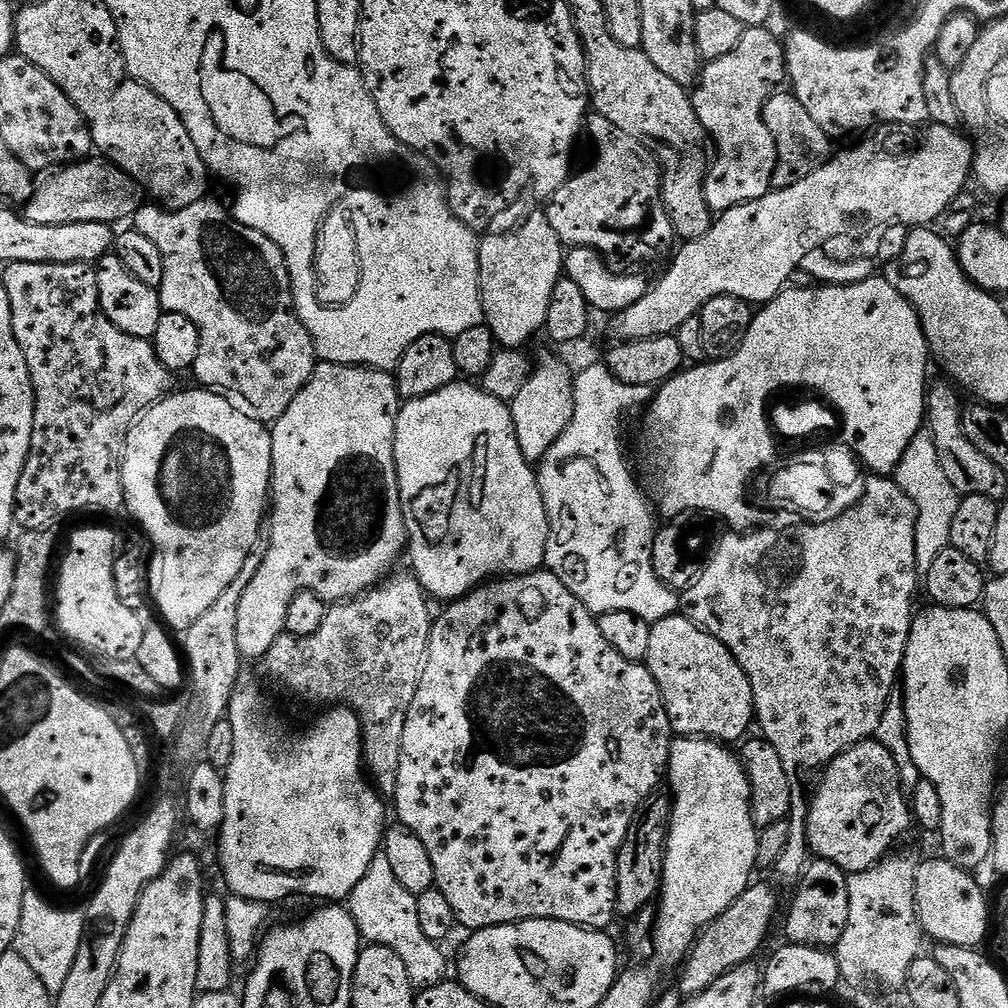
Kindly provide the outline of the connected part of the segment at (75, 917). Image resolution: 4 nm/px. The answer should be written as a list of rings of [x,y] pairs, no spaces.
[[[25,891],[22,898],[22,918],[18,922],[14,949],[38,974],[38,979],[46,986],[49,994],[55,998],[62,990],[66,977],[74,966],[74,958],[78,958],[78,950],[82,946],[84,937],[84,922],[86,916],[83,911],[75,912],[72,908],[55,908],[47,904],[38,893]]]

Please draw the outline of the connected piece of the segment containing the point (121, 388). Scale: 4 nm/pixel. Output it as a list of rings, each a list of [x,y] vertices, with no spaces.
[[[9,264],[3,269],[2,282],[6,286],[6,294],[10,298],[10,313],[12,329],[16,335],[14,344],[24,357],[22,363],[30,370],[32,384],[36,387],[36,409],[34,410],[34,430],[30,442],[30,454],[22,474],[18,478],[16,490],[16,524],[21,529],[49,527],[59,516],[68,516],[71,512],[116,512],[124,508],[124,487],[122,486],[122,470],[120,463],[124,461],[124,447],[128,431],[132,423],[139,418],[140,413],[152,404],[159,404],[165,396],[173,391],[174,373],[160,360],[160,355],[152,347],[151,340],[134,338],[118,326],[114,326],[106,318],[100,308],[100,295],[96,285],[96,273],[88,264]]]

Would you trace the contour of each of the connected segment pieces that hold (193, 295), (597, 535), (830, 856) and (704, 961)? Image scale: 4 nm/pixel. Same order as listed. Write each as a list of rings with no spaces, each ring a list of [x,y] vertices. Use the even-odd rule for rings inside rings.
[[[205,198],[194,202],[190,206],[175,210],[169,210],[167,207],[157,206],[155,203],[148,202],[145,208],[144,205],[137,207],[134,213],[134,221],[136,220],[134,228],[135,231],[146,234],[146,238],[150,238],[150,242],[154,242],[154,246],[158,246],[158,250],[164,259],[164,277],[158,289],[161,309],[164,312],[181,312],[186,314],[186,318],[190,318],[190,322],[194,322],[198,326],[200,331],[200,355],[203,358],[196,361],[194,372],[200,375],[201,381],[199,380],[199,383],[205,389],[219,390],[221,393],[235,398],[239,407],[251,414],[255,420],[275,422],[284,413],[286,406],[290,406],[290,402],[294,402],[294,398],[300,393],[304,383],[311,378],[312,371],[314,371],[318,363],[316,344],[312,340],[312,335],[306,330],[306,326],[300,321],[299,316],[296,315],[292,298],[292,277],[288,274],[288,263],[285,262],[280,247],[266,234],[241,224],[239,219],[234,218],[231,211],[228,213],[218,201],[212,199]]]
[[[603,363],[592,364],[589,368],[582,369],[581,372],[577,371],[574,376],[574,383],[576,385],[576,389],[574,390],[574,418],[570,418],[570,426],[566,426],[564,433],[556,439],[554,444],[550,446],[550,450],[546,450],[546,454],[538,461],[538,471],[536,472],[536,481],[540,487],[540,493],[544,499],[546,514],[548,515],[548,545],[546,546],[546,554],[544,555],[547,571],[555,574],[574,594],[574,598],[578,598],[578,602],[585,604],[597,617],[607,612],[617,612],[618,610],[626,610],[630,614],[634,614],[638,618],[649,622],[655,622],[667,616],[677,615],[677,593],[669,588],[668,585],[661,582],[652,565],[652,543],[656,537],[656,529],[658,527],[658,519],[656,520],[657,513],[654,511],[645,489],[638,483],[637,477],[636,480],[632,477],[632,472],[628,469],[627,462],[624,461],[624,448],[620,445],[620,419],[623,418],[624,411],[639,396],[642,396],[641,389],[622,383]]]
[[[873,738],[858,742],[852,748],[846,749],[829,762],[823,769],[820,785],[816,793],[810,796],[808,806],[808,847],[813,857],[834,862],[846,873],[870,870],[885,856],[911,828],[914,828],[912,809],[906,789],[900,782],[898,766],[880,741]]]
[[[759,882],[749,884],[748,889],[726,910],[726,914],[714,918],[714,922],[707,924],[696,937],[687,960],[678,972],[683,995],[696,996],[718,982],[722,974],[733,972],[738,966],[755,961],[760,946],[772,928],[772,919],[776,916],[776,907],[779,904],[780,900],[770,885]]]

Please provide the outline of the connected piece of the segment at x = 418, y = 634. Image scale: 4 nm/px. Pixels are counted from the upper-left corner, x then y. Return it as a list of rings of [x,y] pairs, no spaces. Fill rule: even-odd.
[[[392,574],[363,594],[331,605],[322,618],[322,626],[309,636],[282,635],[263,656],[262,665],[272,680],[277,680],[300,700],[320,706],[351,708],[360,720],[364,738],[364,762],[367,775],[381,797],[392,798],[398,786],[398,758],[402,758],[402,730],[406,714],[418,690],[424,660],[428,656],[428,639],[432,633],[433,613],[428,613],[429,597],[415,575]]]

